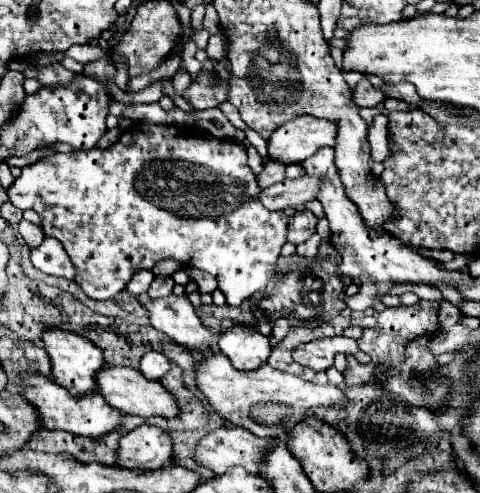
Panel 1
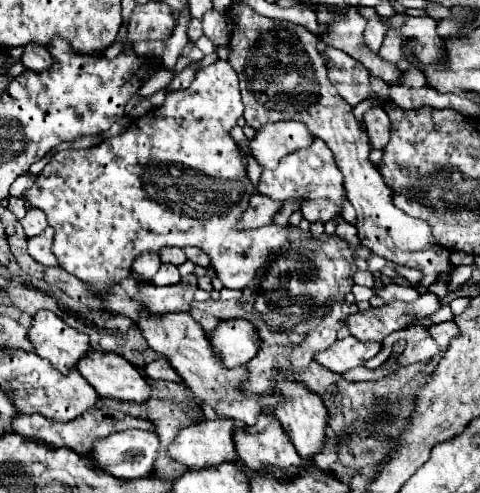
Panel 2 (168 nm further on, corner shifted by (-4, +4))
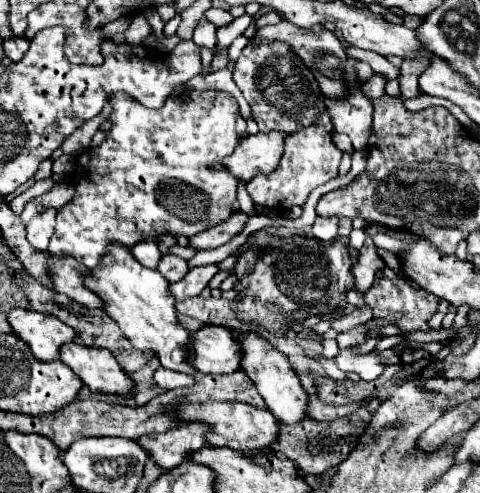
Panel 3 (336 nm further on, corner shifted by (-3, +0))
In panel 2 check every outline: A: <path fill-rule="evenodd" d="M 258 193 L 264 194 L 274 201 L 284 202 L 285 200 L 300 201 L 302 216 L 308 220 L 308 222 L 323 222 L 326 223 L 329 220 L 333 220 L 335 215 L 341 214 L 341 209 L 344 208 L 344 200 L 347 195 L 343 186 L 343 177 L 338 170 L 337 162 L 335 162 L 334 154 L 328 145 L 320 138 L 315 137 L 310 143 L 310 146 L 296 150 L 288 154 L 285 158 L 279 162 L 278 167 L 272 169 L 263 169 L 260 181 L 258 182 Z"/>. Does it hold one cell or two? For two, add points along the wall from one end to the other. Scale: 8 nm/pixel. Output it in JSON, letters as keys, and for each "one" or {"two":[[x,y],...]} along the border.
{"A":{"two":[[300,201],[304,199],[329,199],[340,209]]}}

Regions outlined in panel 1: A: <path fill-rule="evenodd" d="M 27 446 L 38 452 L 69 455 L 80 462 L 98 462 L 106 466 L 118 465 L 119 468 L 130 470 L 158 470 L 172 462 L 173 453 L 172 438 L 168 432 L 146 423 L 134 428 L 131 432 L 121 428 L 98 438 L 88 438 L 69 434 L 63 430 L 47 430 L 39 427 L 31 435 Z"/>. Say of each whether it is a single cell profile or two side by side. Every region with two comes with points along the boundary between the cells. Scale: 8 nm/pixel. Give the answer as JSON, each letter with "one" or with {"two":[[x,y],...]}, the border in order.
{"A":{"two":[[124,431],[116,444],[117,449],[114,459],[116,464]]}}

